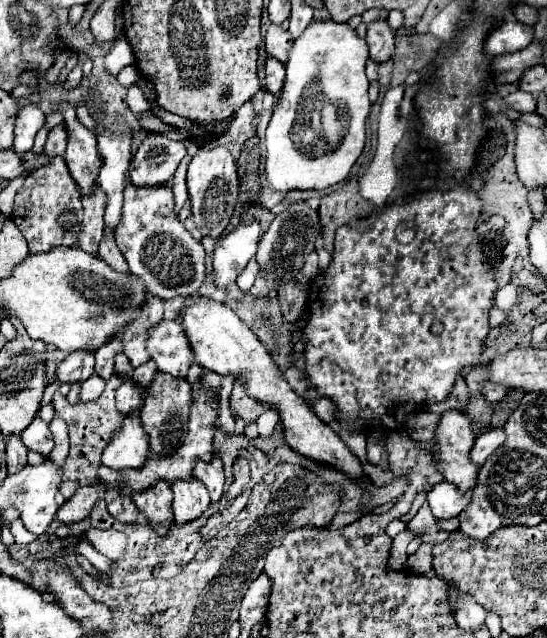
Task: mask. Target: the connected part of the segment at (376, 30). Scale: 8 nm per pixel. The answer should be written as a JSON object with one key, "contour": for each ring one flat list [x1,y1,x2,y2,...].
{"contour":[[379,19,379,21,369,23,365,39,369,43,369,53,375,63,385,63,391,59,393,47,395,47,395,35,389,29,387,21]]}

